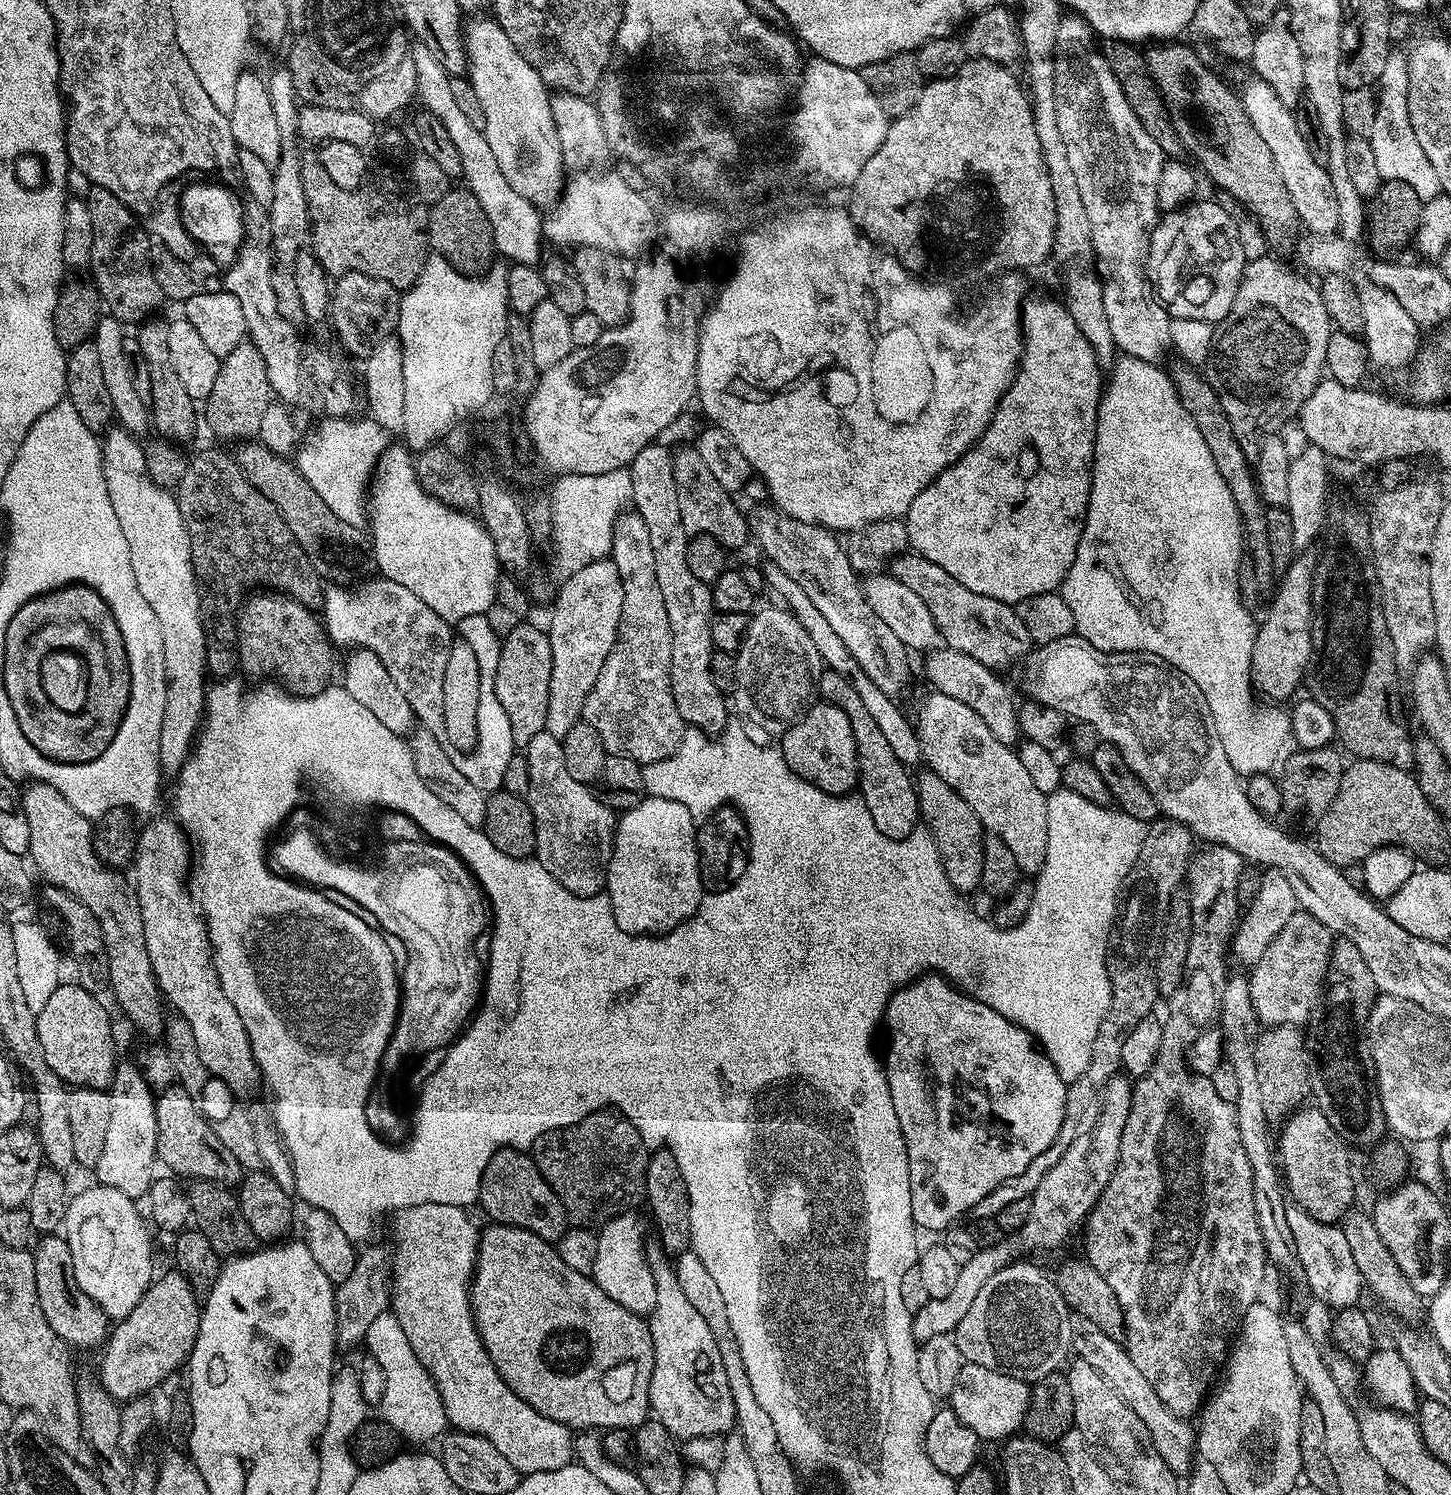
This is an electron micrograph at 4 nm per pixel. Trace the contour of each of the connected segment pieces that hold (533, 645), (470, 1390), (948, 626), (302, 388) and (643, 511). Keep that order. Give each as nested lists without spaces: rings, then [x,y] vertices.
[[[532,622],[514,626],[508,636],[503,637],[498,658],[498,670],[494,678],[494,690],[506,718],[510,718],[510,734],[517,749],[527,749],[530,738],[544,731],[546,706],[550,702],[550,670],[552,655],[547,631],[535,628]]]
[[[423,1204],[406,1208],[395,1213],[396,1229],[392,1236],[396,1239],[396,1261],[391,1277],[390,1311],[398,1318],[398,1326],[406,1333],[410,1350],[418,1354],[418,1362],[426,1366],[430,1378],[436,1384],[442,1398],[442,1406],[448,1415],[448,1423],[458,1432],[477,1432],[490,1446],[495,1446],[514,1470],[524,1476],[538,1474],[546,1470],[558,1470],[573,1463],[574,1432],[565,1424],[538,1414],[500,1377],[494,1366],[480,1332],[476,1328],[476,1318],[472,1313],[470,1285],[476,1271],[476,1255],[480,1249],[481,1229],[468,1217],[467,1207],[459,1208],[449,1204]]]
[[[908,550],[897,555],[891,561],[890,575],[922,598],[926,610],[930,610],[930,618],[934,618],[939,639],[954,651],[969,655],[988,668],[1001,670],[1015,660],[1016,663],[1023,661],[1033,647],[1030,634],[1026,634],[1026,626],[1022,626],[1022,618],[1018,618],[1013,605],[966,590],[966,586],[962,586],[958,578],[950,578],[942,566],[934,566],[934,562],[915,552]]]
[[[249,199],[243,211],[244,240],[236,260],[223,273],[222,288],[238,298],[238,306],[242,306],[242,318],[246,318],[248,327],[247,339],[258,346],[258,354],[262,354],[262,362],[266,362],[266,378],[270,378],[273,393],[283,403],[297,409],[325,412],[328,418],[351,417],[355,413],[352,411],[356,408],[356,392],[346,381],[340,380],[335,358],[312,344],[304,344],[303,338],[296,333],[299,332],[297,325],[282,318],[282,310],[278,310],[272,281],[272,231],[267,207]]]
[[[664,442],[647,444],[632,459],[630,471],[632,473],[631,503],[634,510],[650,530],[650,546],[654,549],[654,566],[658,574],[658,586],[662,590],[662,598],[666,602],[666,618],[670,618],[670,666],[672,667],[672,693],[674,702],[678,706],[678,714],[682,714],[685,725],[699,729],[707,737],[716,738],[724,731],[730,722],[730,704],[725,693],[714,682],[710,662],[712,661],[712,589],[704,584],[694,574],[690,574],[690,566],[686,566],[688,541],[690,534],[682,526],[682,514],[678,510],[678,486],[674,482],[673,449],[667,448]]]

